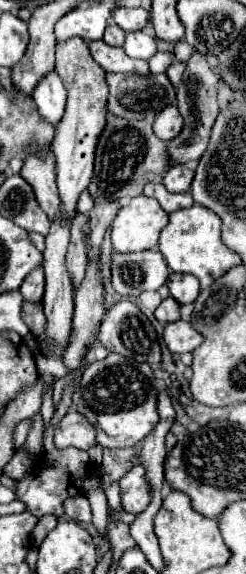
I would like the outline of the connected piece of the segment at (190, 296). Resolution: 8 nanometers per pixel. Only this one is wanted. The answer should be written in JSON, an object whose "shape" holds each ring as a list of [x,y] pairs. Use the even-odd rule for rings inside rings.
{"shape":[[[170,273],[166,285],[170,289],[170,297],[174,297],[180,305],[194,303],[200,293],[198,279],[192,275],[186,275],[186,273]]]}

